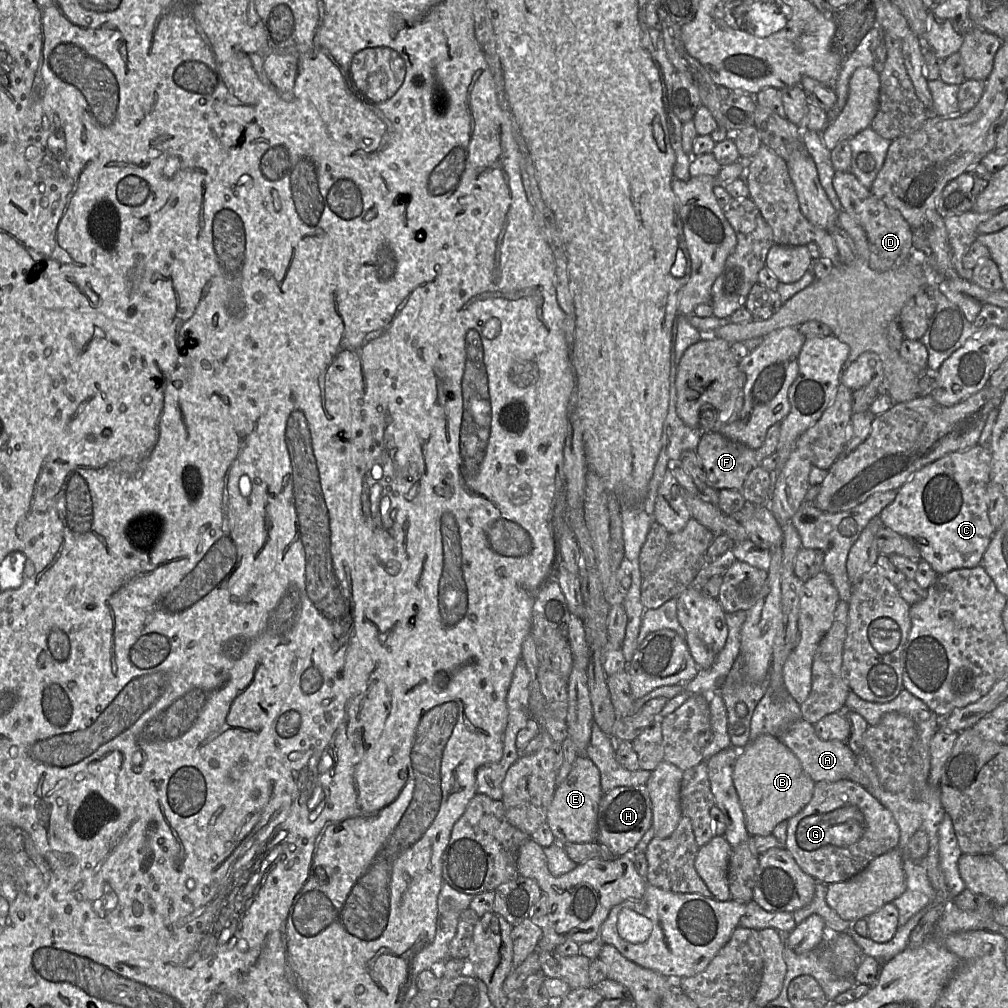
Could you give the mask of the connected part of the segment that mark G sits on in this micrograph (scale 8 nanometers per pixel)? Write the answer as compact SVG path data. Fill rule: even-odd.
M850 780L819 781L810 801L787 820L784 848L803 872L817 882L846 881L876 857L898 847L899 827L892 813L867 789Z

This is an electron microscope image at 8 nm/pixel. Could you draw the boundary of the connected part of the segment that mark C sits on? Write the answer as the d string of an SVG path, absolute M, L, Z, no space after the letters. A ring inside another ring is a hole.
M976 444L966 450L951 452L924 466L898 489L892 503L879 514L884 527L911 539L920 551L922 561L942 575L961 568L975 568L982 564L994 529L989 519L989 497L991 452L987 445Z

